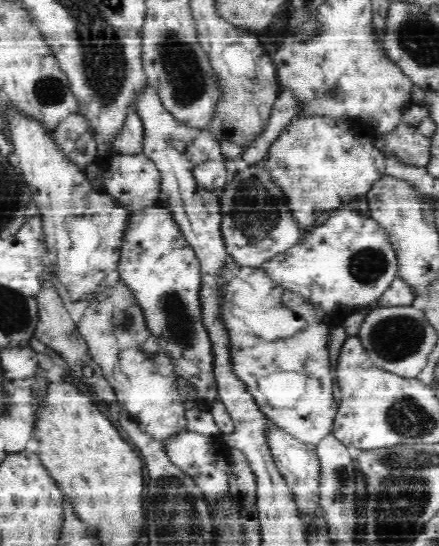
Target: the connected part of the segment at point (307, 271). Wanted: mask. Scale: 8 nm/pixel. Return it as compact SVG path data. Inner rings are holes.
M345 207L331 212L323 224L316 226L310 233L303 233L303 239L296 247L283 255L277 255L262 267L268 269L277 285L307 296L313 304L319 304L329 314L340 304L355 309L378 299L399 277L400 261L387 228L371 216Z

